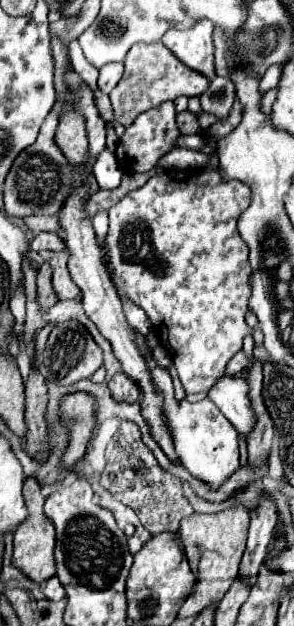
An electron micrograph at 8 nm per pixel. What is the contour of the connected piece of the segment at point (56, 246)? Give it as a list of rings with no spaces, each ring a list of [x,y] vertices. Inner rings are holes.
[[[39,233],[31,245],[29,245],[29,251],[41,251],[41,249],[53,249],[53,251],[65,251],[65,245],[63,245],[63,239],[57,235],[57,233]]]

